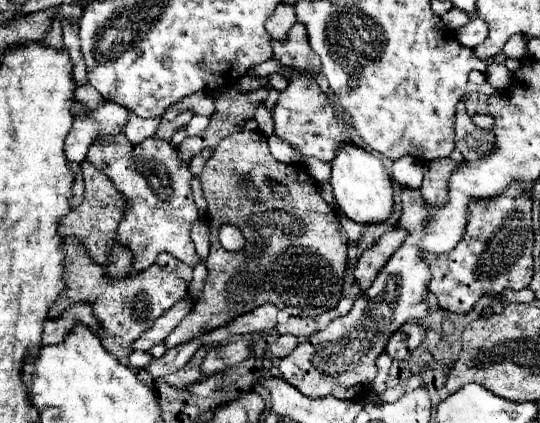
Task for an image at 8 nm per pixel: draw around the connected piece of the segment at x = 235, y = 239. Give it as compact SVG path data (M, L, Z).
M230 224L220 228L220 242L222 242L222 246L226 250L232 250L232 252L238 252L238 250L242 250L246 246L246 238L240 232L240 228L230 226Z

